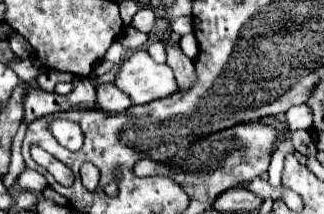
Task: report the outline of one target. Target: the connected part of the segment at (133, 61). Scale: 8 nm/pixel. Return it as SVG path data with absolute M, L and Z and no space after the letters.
M145 49L135 51L121 63L113 83L129 95L135 105L149 103L177 91L177 81L171 69L165 63L155 63Z

